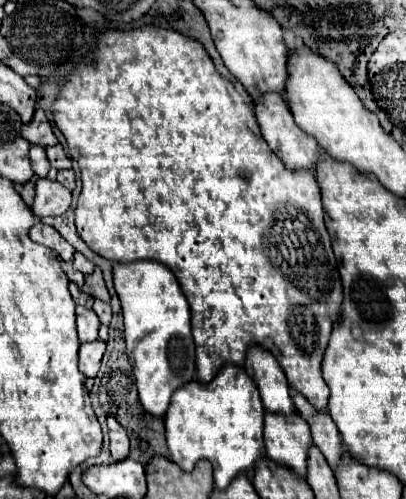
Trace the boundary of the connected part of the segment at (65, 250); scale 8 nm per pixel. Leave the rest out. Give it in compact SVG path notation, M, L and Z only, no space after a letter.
M37 221L37 223L31 227L29 235L31 235L31 239L33 239L35 243L45 245L45 247L57 251L59 257L61 257L63 261L73 261L75 249L73 249L73 247L71 247L71 245L51 227L51 225L45 225L45 223Z

